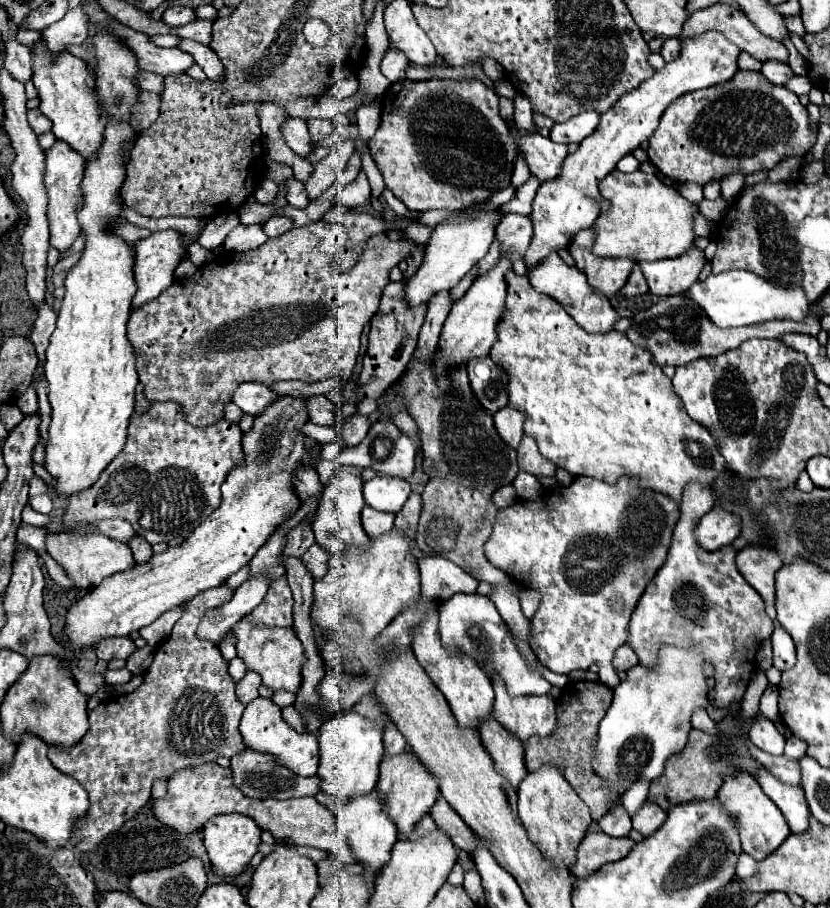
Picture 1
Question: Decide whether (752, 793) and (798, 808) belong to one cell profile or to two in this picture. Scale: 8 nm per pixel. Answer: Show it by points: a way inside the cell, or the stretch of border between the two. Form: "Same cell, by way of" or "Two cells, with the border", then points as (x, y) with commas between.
Two cells, with the border (755, 777), (764, 793), (776, 803), (777, 807), (788, 818), (791, 833)

